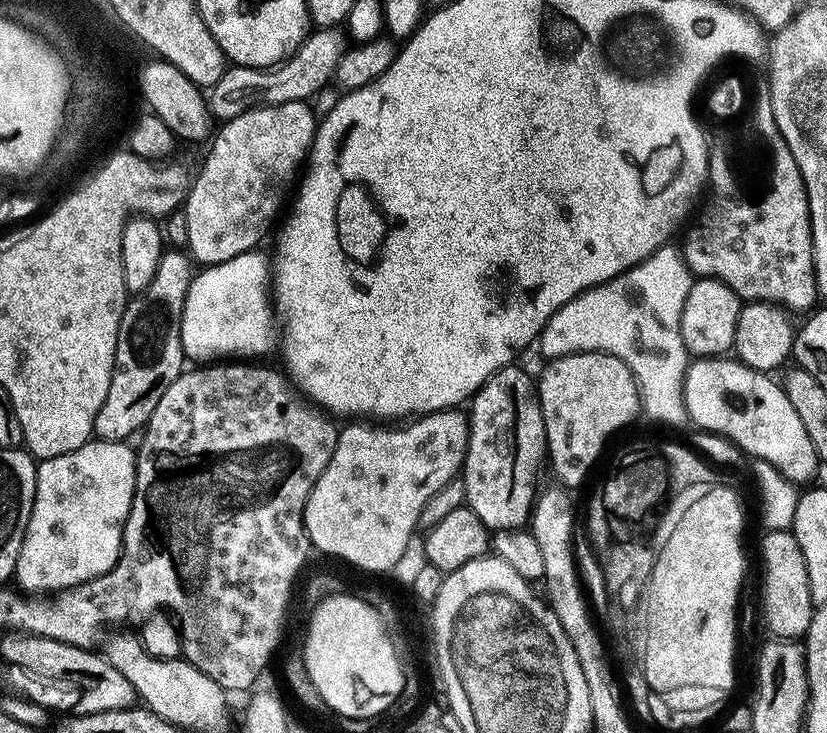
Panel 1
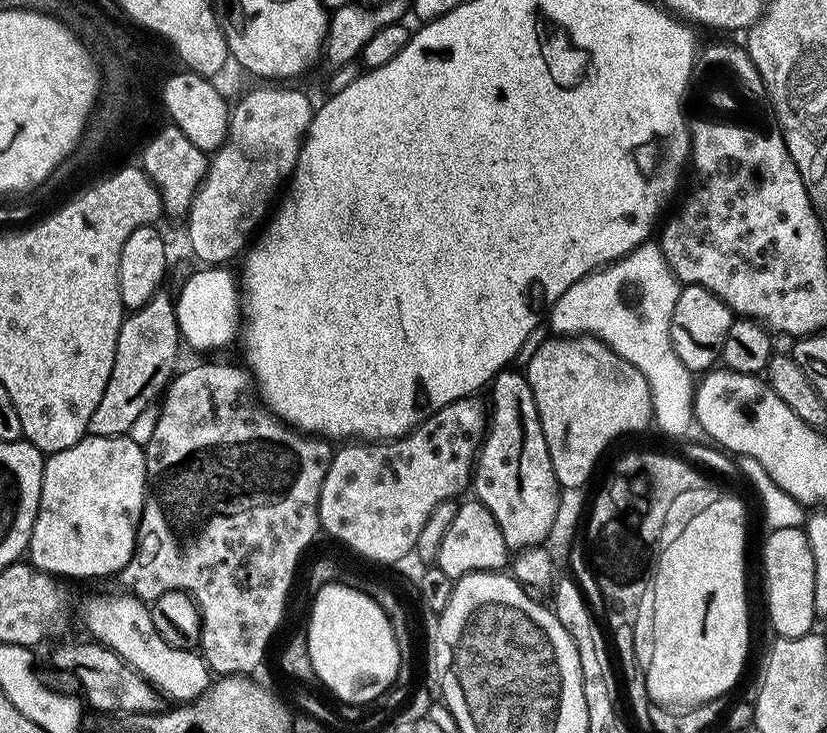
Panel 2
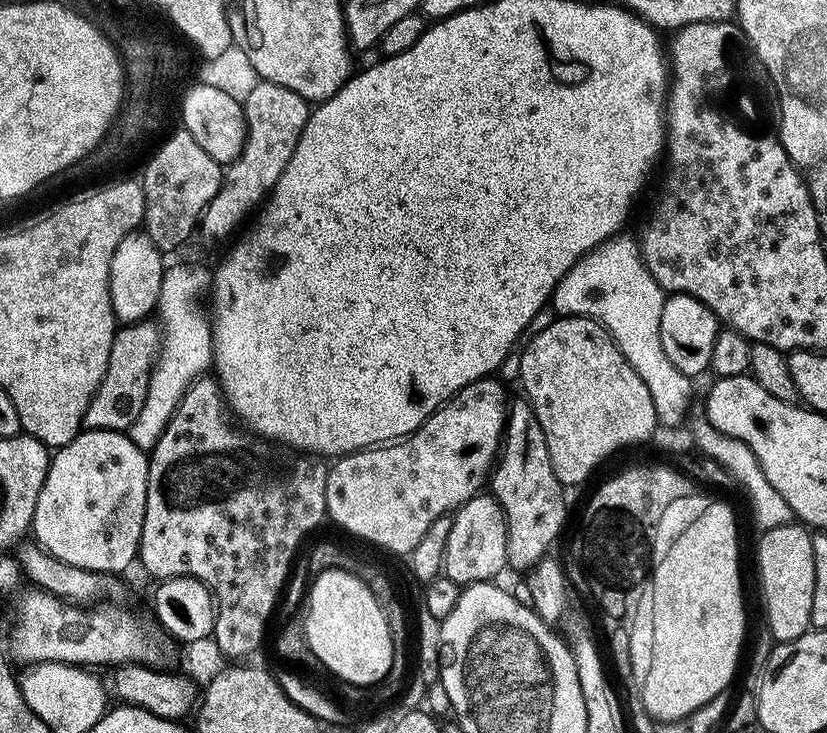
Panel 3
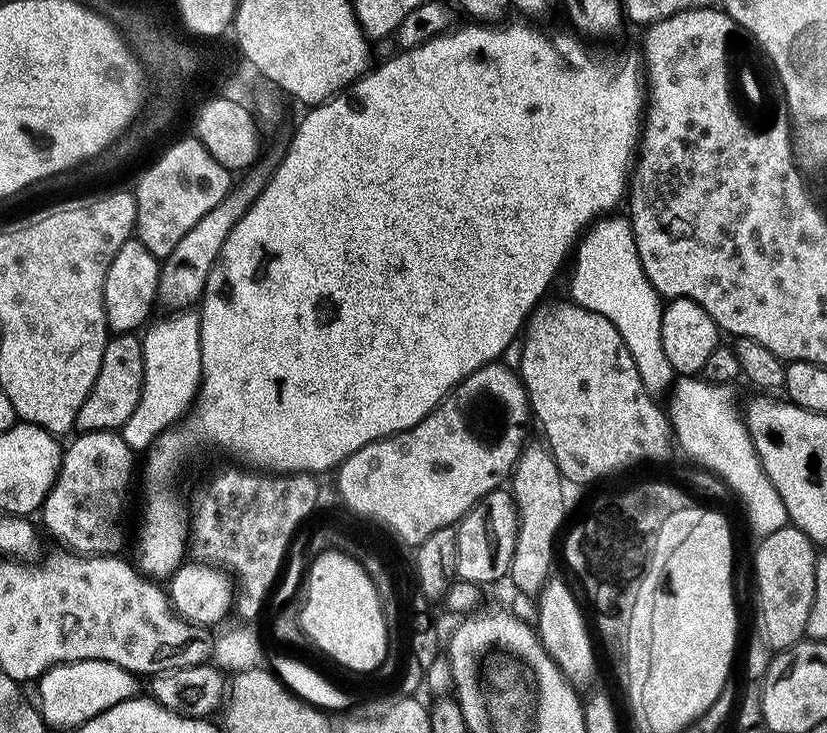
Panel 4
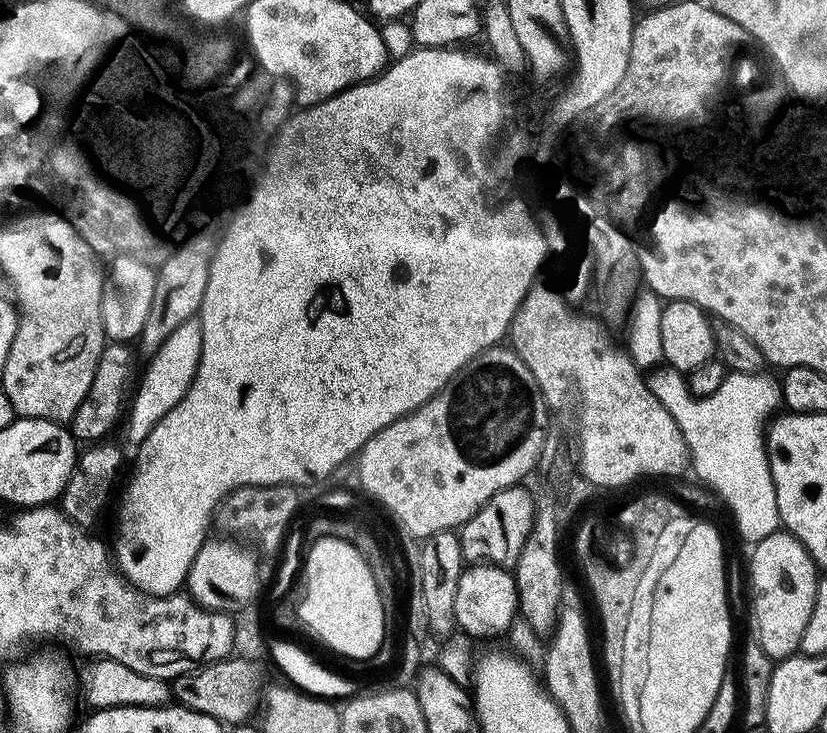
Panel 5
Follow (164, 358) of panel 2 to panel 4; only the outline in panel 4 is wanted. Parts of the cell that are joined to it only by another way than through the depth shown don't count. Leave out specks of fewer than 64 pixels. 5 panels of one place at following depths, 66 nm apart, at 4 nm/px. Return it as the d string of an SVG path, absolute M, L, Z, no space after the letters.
M116 334L109 339L106 354L102 354L102 366L82 410L78 410L75 431L111 432L123 428L126 418L134 414L138 398L142 398L144 381L144 346L141 337L136 334Z

